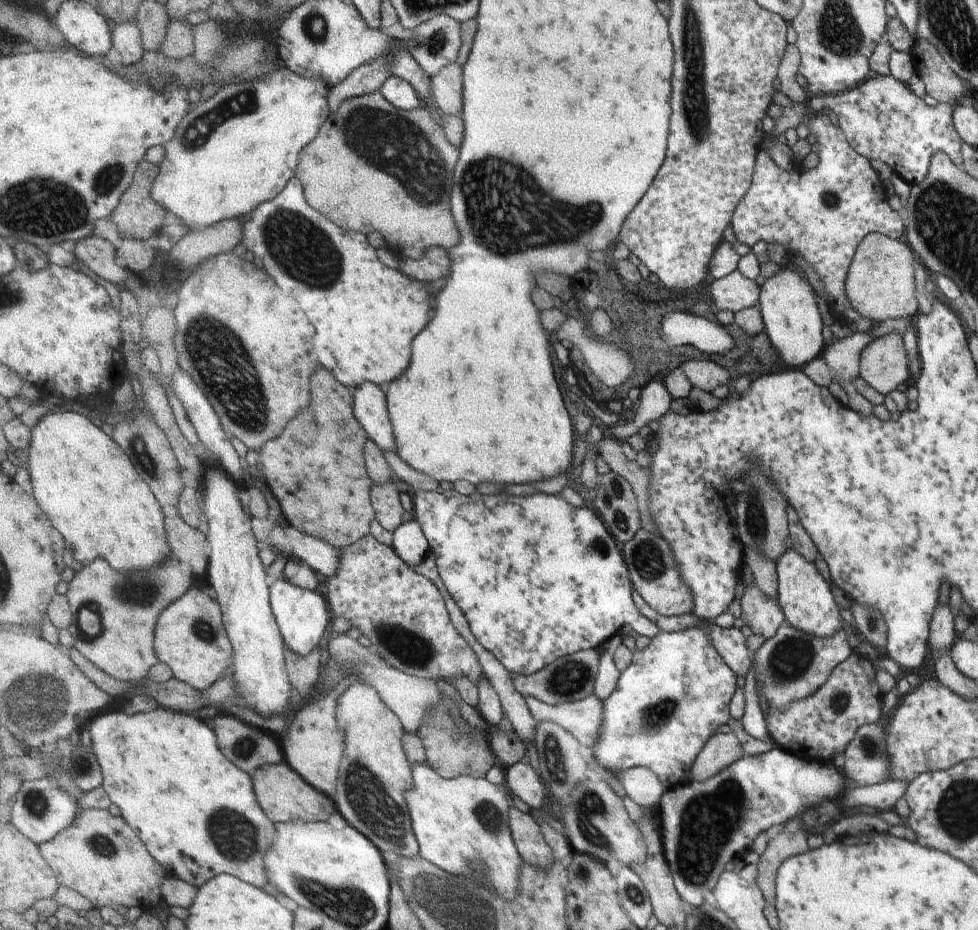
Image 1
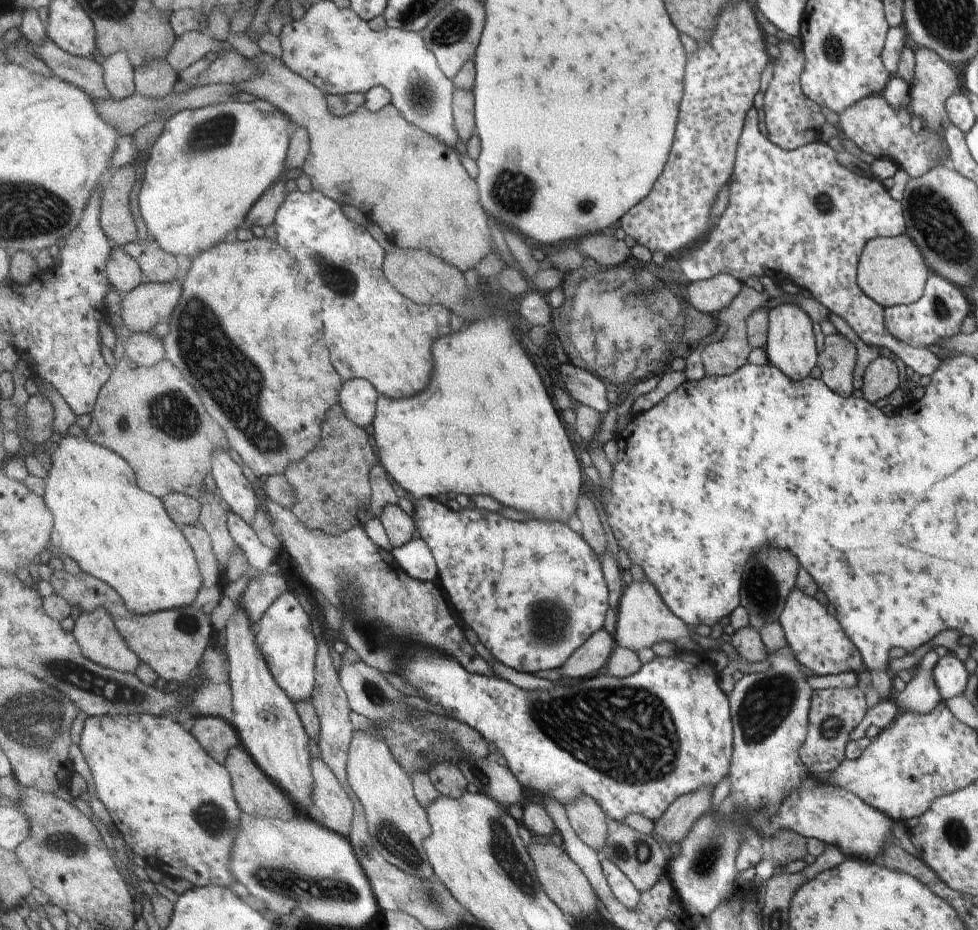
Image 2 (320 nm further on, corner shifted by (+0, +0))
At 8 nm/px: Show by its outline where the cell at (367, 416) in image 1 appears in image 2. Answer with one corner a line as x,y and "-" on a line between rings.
364,378
344,381
340,392
340,405
357,426
370,431
376,412
380,392

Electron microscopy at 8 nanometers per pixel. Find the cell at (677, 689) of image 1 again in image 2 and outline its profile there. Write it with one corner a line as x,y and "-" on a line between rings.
407,645
404,655
400,658
397,674
412,686
423,702
439,704
448,715
453,719
469,725
471,728
478,730
487,742
493,742
497,752
507,760
507,766
515,775
515,778
527,788
539,792
543,797
549,797
559,801
564,805
571,805
579,797
588,795
593,797
605,811
611,822
621,823
629,814
635,812
649,818
652,822
657,822
683,795
694,793
702,787
713,787
723,780
723,776
729,773
730,761
733,757
733,723
730,721
729,702
725,698
715,680
715,667
710,663
708,652
701,655
679,653
675,659
657,657
650,663
642,665
642,669
633,676
620,679
607,674
600,674
595,677
581,680
581,682
570,684
556,684
550,689
527,690
511,684
508,680
502,679
497,675
480,675
468,671
457,659
447,655
437,655
431,648
431,653
427,652
419,645

